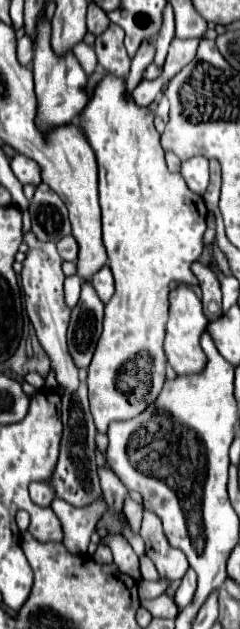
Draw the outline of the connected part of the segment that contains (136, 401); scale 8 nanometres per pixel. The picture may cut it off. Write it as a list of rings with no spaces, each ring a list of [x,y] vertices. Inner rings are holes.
[[[106,74],[106,78],[102,78],[102,82],[96,86],[94,90],[94,98],[86,104],[86,108],[82,110],[80,116],[80,126],[84,128],[84,134],[92,146],[92,150],[96,152],[96,160],[98,160],[98,180],[100,180],[100,206],[102,206],[102,234],[104,234],[104,246],[108,250],[108,266],[114,274],[116,280],[116,292],[112,296],[112,300],[106,304],[106,314],[104,314],[104,330],[102,336],[96,344],[96,352],[94,358],[88,366],[88,390],[90,390],[90,412],[96,424],[96,430],[100,434],[106,434],[108,424],[110,422],[118,422],[118,420],[130,420],[136,418],[138,414],[142,414],[150,404],[156,402],[158,394],[162,392],[164,380],[166,380],[166,354],[164,354],[164,334],[166,334],[166,322],[168,322],[168,294],[170,294],[170,284],[172,282],[184,282],[190,286],[196,286],[198,280],[194,276],[194,272],[190,270],[190,266],[202,256],[204,252],[204,232],[206,232],[206,206],[202,196],[194,194],[186,180],[180,174],[172,174],[166,166],[164,160],[164,150],[160,146],[160,134],[156,132],[154,124],[152,124],[152,114],[148,112],[148,108],[140,108],[134,104],[132,98],[126,96],[124,90],[124,82],[112,74]]]

